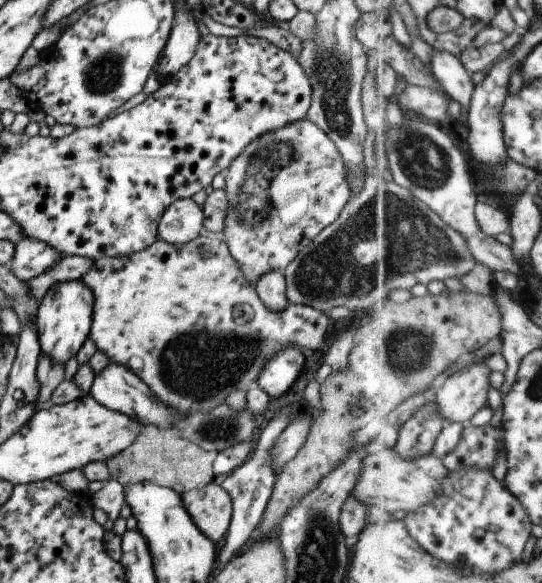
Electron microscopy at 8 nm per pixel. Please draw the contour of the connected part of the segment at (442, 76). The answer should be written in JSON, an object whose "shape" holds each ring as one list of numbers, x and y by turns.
{"shape":[[435,48,433,71,445,90,463,104,465,111,470,110,477,85,462,58,451,51]]}

